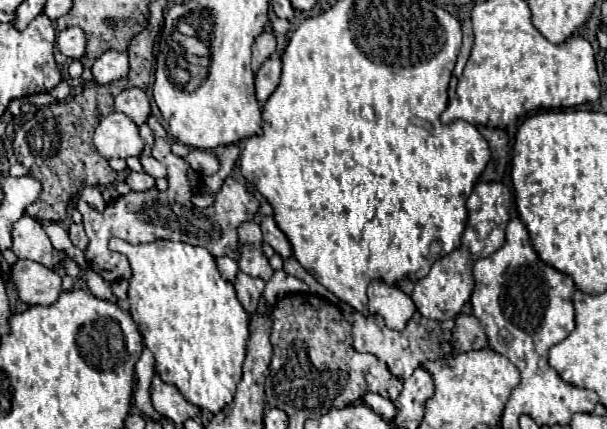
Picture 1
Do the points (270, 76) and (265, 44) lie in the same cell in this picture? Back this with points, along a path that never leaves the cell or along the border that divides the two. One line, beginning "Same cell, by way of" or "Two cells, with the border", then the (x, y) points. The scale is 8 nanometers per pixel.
Two cells, with the border (255, 74), (258, 73), (258, 71), (262, 68), (262, 65), (275, 52), (279, 51)

